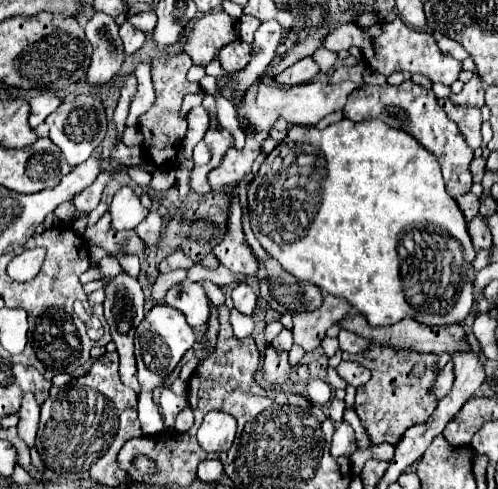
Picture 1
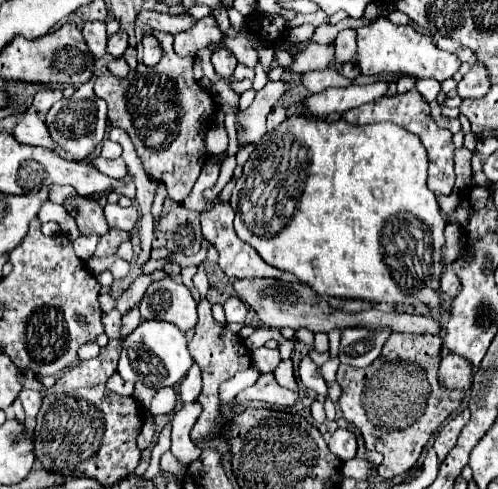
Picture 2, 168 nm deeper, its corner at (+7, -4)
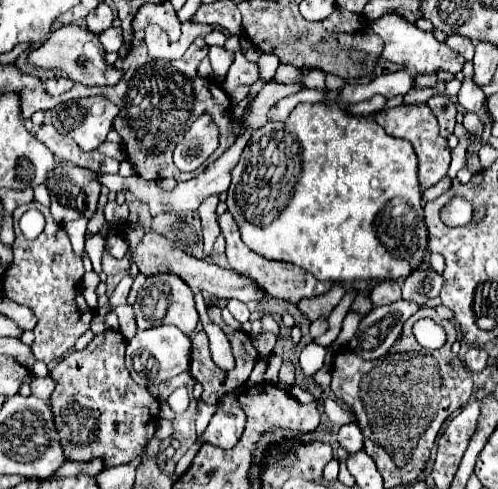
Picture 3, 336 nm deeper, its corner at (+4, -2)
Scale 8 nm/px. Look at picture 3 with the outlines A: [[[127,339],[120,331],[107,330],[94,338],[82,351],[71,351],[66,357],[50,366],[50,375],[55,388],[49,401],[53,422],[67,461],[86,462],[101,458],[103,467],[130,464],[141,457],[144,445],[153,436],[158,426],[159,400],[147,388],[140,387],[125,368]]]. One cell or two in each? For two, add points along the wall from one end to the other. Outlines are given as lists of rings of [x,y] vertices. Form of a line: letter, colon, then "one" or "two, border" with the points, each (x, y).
A: one

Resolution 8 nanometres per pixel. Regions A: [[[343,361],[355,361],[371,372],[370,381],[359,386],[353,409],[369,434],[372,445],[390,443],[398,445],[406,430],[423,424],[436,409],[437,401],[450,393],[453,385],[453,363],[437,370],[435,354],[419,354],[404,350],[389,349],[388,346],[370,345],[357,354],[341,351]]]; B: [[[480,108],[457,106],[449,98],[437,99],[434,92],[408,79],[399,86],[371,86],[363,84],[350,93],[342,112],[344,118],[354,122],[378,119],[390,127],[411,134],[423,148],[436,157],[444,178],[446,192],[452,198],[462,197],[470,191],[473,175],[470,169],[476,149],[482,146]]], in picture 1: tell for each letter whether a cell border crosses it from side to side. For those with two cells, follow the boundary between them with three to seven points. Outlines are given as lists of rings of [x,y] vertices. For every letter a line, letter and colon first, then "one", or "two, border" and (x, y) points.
A: two, border (437, 370), (435, 379), (428, 391), (437, 400)
B: two, border (437, 99), (438, 105), (458, 127), (465, 141), (474, 150)

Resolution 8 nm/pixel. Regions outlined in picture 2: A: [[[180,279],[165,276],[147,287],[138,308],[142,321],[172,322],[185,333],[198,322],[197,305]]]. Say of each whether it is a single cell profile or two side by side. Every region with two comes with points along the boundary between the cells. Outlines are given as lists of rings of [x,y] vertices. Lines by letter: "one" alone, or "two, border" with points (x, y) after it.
A: one

